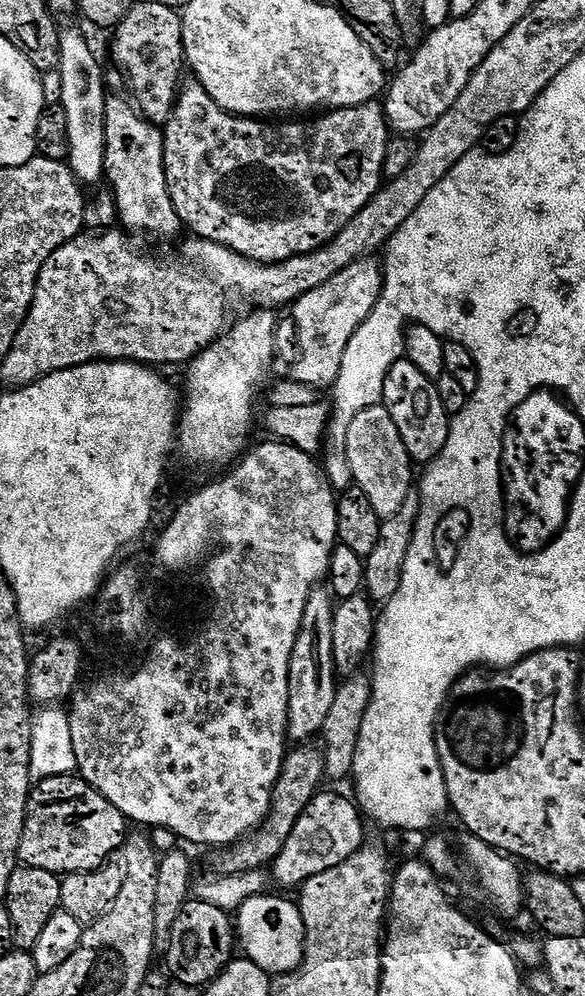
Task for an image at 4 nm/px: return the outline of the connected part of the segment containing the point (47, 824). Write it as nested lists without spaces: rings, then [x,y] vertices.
[[[100,802],[97,808],[92,804],[44,804],[41,808],[33,807],[20,836],[19,863],[57,874],[95,872],[113,859],[112,852],[121,851],[126,840],[124,824],[124,815],[104,802]]]

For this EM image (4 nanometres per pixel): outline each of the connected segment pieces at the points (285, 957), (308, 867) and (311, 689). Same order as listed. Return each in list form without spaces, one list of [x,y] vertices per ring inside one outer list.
[[[272,895],[251,896],[240,905],[234,916],[234,928],[242,948],[244,944],[243,955],[247,959],[253,960],[263,972],[287,974],[304,963],[304,923],[300,909],[293,901],[291,904]]]
[[[321,790],[304,808],[298,818],[294,830],[290,830],[290,838],[286,838],[286,846],[278,854],[278,858],[270,865],[270,876],[284,888],[299,889],[310,878],[346,862],[353,854],[360,851],[364,840],[364,824],[360,821],[357,803],[339,796],[336,792]]]
[[[313,590],[308,595],[306,614],[302,614],[302,626],[296,636],[294,654],[290,658],[288,675],[288,739],[292,742],[308,742],[326,726],[338,687],[338,673],[334,662],[334,600],[327,591]]]

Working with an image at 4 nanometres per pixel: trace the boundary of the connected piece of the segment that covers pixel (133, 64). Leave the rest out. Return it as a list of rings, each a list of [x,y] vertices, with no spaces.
[[[162,2],[152,4],[137,3],[128,17],[114,29],[116,41],[112,44],[112,56],[120,63],[122,71],[128,75],[136,92],[165,92],[175,97],[178,92],[176,79],[180,71],[185,71],[184,21],[181,13]]]

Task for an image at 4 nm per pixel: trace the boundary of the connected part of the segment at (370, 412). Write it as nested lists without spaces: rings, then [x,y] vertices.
[[[383,406],[367,408],[350,422],[348,433],[344,439],[344,456],[348,460],[348,468],[352,471],[355,487],[361,488],[370,498],[370,506],[379,514],[381,521],[389,520],[406,502],[406,498],[413,491],[412,472],[414,472],[414,462],[406,462],[407,450],[402,450],[396,446],[394,438],[394,427],[388,419],[392,415]]]

